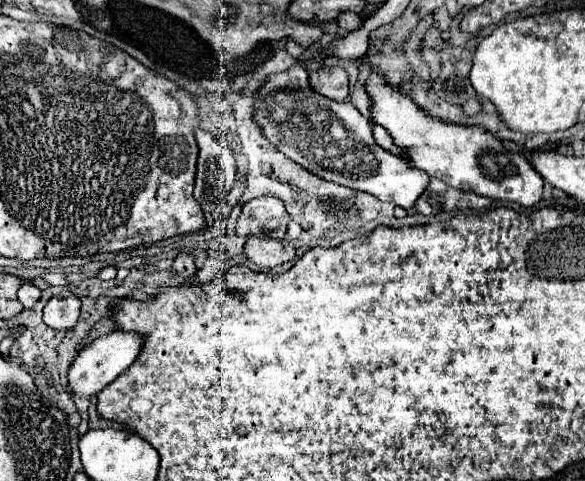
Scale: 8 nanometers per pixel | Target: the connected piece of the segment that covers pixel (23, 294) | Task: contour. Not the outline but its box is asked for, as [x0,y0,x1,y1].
[19,283,41,309]

